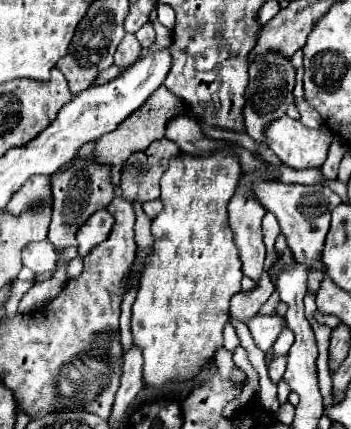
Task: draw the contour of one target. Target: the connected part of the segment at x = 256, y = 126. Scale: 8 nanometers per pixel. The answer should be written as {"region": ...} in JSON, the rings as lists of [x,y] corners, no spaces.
{"region":[[[269,52],[251,60],[249,84],[245,90],[247,104],[245,104],[243,116],[245,116],[245,132],[257,144],[265,144],[265,126],[269,126],[269,122],[277,118],[283,118],[287,112],[287,106],[293,104],[293,88],[295,88],[295,68],[289,58],[277,52]]]}

